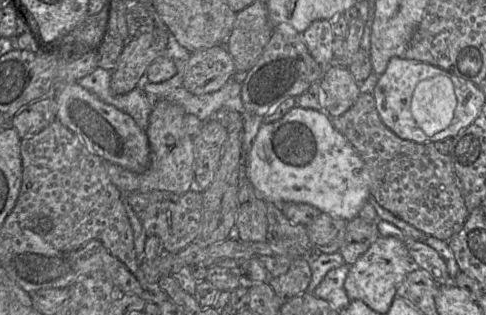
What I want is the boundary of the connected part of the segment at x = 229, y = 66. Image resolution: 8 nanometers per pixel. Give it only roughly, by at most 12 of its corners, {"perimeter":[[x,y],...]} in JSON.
{"perimeter":[[224,45],[191,52],[184,87],[213,93],[236,76]]}

